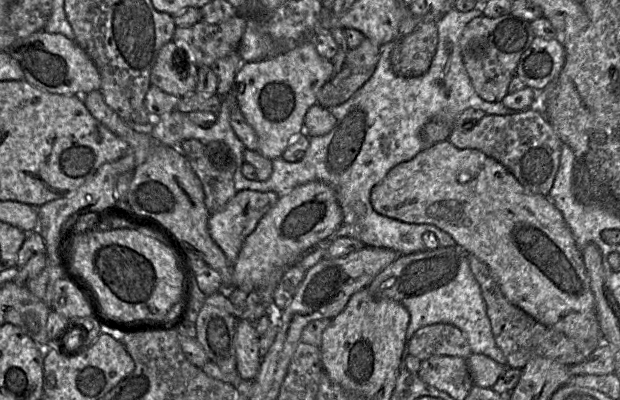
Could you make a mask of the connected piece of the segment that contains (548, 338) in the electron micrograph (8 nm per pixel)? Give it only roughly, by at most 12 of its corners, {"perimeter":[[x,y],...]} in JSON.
{"perimeter":[[467,261],[508,367],[585,360],[603,337],[573,339],[505,298],[484,262]]}

